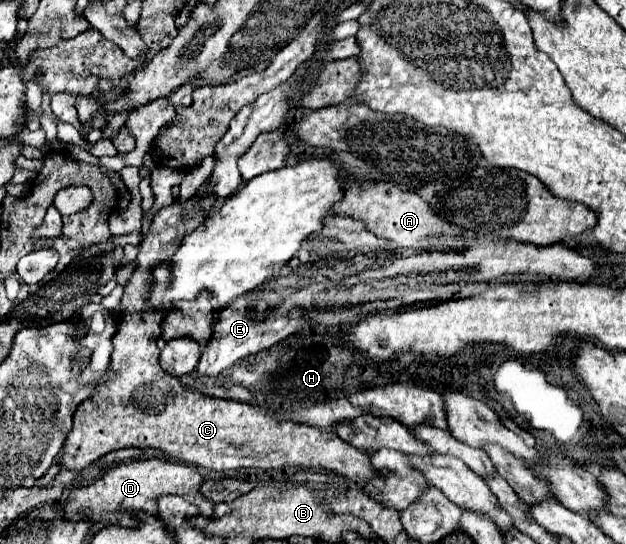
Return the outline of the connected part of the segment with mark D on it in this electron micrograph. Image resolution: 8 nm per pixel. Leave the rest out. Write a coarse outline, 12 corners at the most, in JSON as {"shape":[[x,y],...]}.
{"shape":[[135,459],[73,489],[65,519],[137,527],[161,495],[213,515],[195,465]]}

